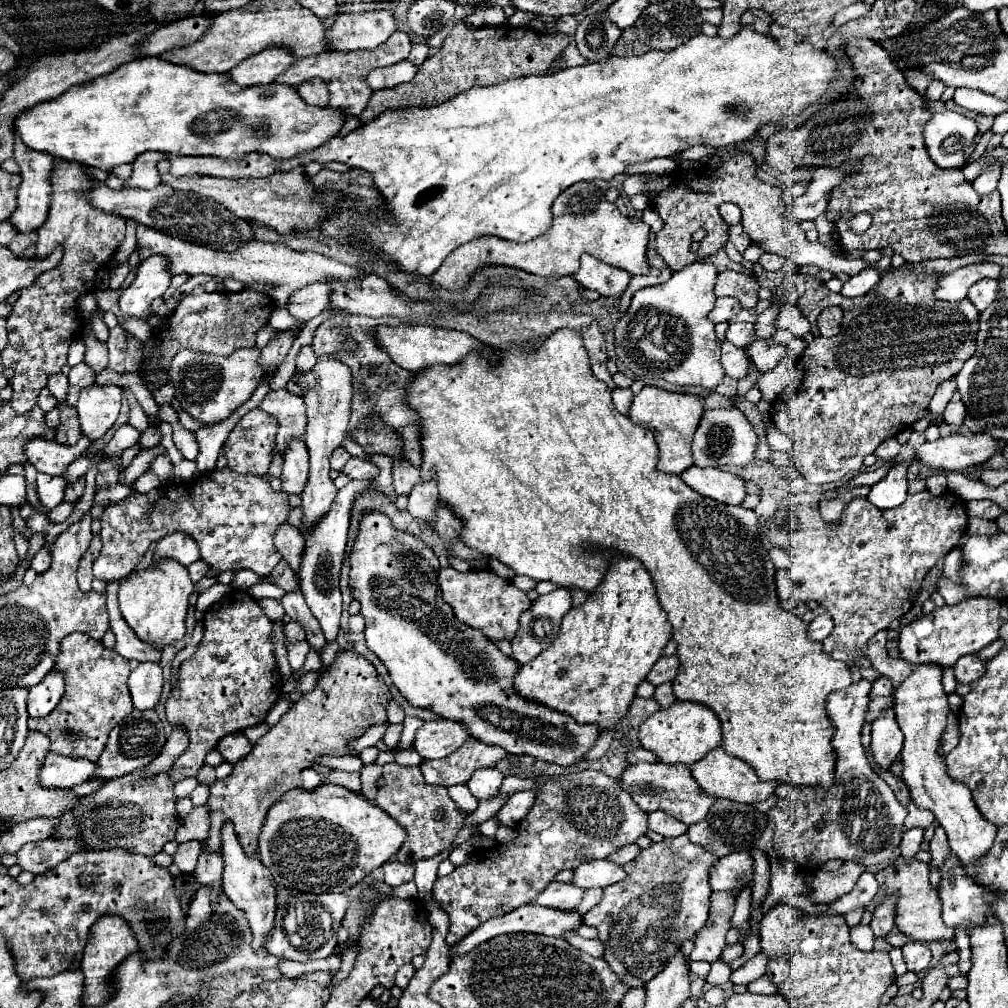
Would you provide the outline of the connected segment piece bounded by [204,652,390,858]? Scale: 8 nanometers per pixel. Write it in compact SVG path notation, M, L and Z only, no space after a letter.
M342 652L336 662L326 668L318 686L304 694L282 720L262 736L246 758L234 764L230 776L216 780L210 786L208 810L210 810L210 832L204 840L206 850L220 852L222 838L220 830L224 822L234 824L234 832L246 852L254 858L258 850L258 836L264 826L264 818L272 804L276 804L288 790L300 788L300 772L312 768L318 756L358 756L348 750L348 744L360 738L372 724L386 722L386 702L390 690L378 676L376 668L364 658L352 652Z

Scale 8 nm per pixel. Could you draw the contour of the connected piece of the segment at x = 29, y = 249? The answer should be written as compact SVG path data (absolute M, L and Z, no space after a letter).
M36 232L18 234L14 238L14 242L10 242L8 248L14 250L16 256L22 256L24 254L24 258L32 258L34 256L34 250L36 250Z

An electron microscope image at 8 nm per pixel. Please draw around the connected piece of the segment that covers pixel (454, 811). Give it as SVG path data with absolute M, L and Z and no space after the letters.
M396 762L382 768L382 784L374 804L388 812L402 828L406 828L406 840L396 854L398 862L402 864L414 864L416 860L432 858L446 850L466 820L466 814L458 810L446 788L426 784L418 766L400 766Z

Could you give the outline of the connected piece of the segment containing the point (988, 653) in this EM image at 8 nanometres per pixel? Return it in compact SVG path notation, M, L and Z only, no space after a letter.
M996 640L996 642L992 642L990 646L986 646L986 648L982 648L980 652L976 652L974 656L976 656L976 658L982 658L982 660L992 660L992 658L998 654L998 650L1000 650L1002 644L1004 644L1004 640Z

